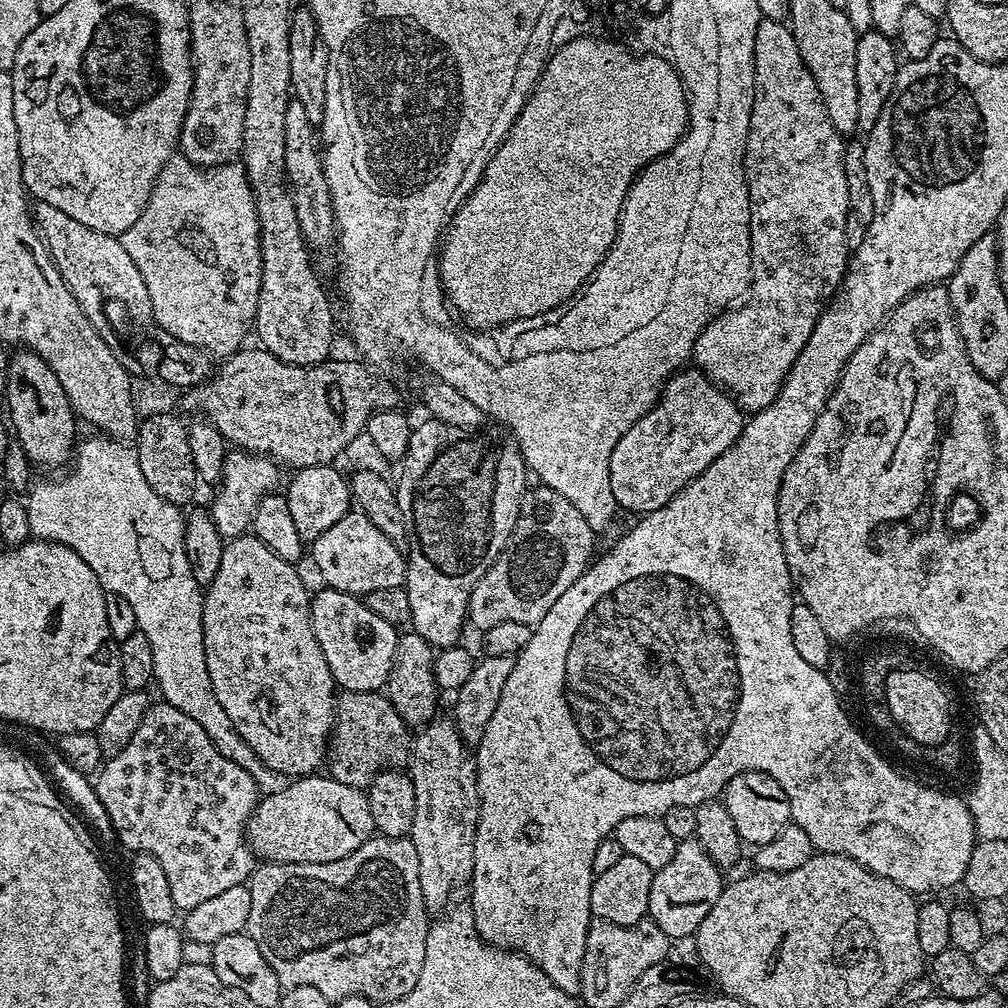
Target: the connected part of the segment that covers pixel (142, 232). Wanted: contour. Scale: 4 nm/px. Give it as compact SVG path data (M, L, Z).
M172 155L154 182L146 210L142 210L138 222L118 238L126 254L134 258L142 282L146 282L152 303L151 319L156 320L155 327L159 331L190 342L190 346L198 346L216 358L227 358L240 351L245 343L244 335L247 332L249 335L256 319L262 274L256 199L243 163L200 168L182 155Z

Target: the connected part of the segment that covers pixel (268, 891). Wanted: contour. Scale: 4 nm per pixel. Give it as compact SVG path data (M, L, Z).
M376 834L358 846L354 854L338 858L338 862L264 862L253 871L247 885L250 890L250 918L246 935L258 942L262 958L270 962L285 989L314 986L314 990L319 990L333 1002L361 996L376 1006L386 1006L414 990L426 958L430 913L422 902L418 850L414 850L411 839Z

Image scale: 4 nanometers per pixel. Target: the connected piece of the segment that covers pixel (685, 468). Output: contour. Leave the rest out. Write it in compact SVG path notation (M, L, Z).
M688 366L676 372L665 384L659 402L622 434L610 454L610 490L614 490L617 505L635 514L666 506L714 458L734 446L745 423L745 413L735 400L699 368Z

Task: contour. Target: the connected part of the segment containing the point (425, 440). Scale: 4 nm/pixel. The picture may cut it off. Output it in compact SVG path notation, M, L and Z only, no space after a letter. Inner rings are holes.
M441 420L425 421L412 429L410 446L399 465L400 481L396 480L394 487L409 534L406 587L410 594L410 624L433 649L439 650L453 647L464 624L466 628L472 587L494 566L511 540L520 513L520 499L530 484L530 473L520 445L511 434L499 436L489 430L473 434L467 428L446 426Z

